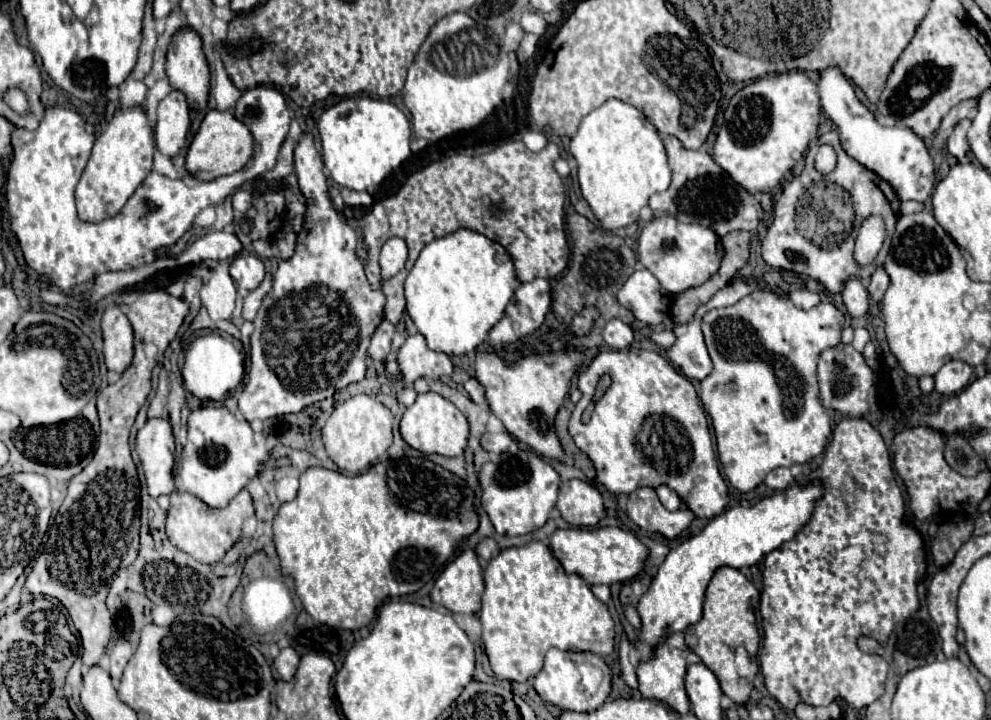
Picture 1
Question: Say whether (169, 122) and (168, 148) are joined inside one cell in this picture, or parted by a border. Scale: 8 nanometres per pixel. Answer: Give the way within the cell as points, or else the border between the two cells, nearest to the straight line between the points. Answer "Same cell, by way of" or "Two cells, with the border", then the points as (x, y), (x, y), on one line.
Same cell, by way of (166, 135)

